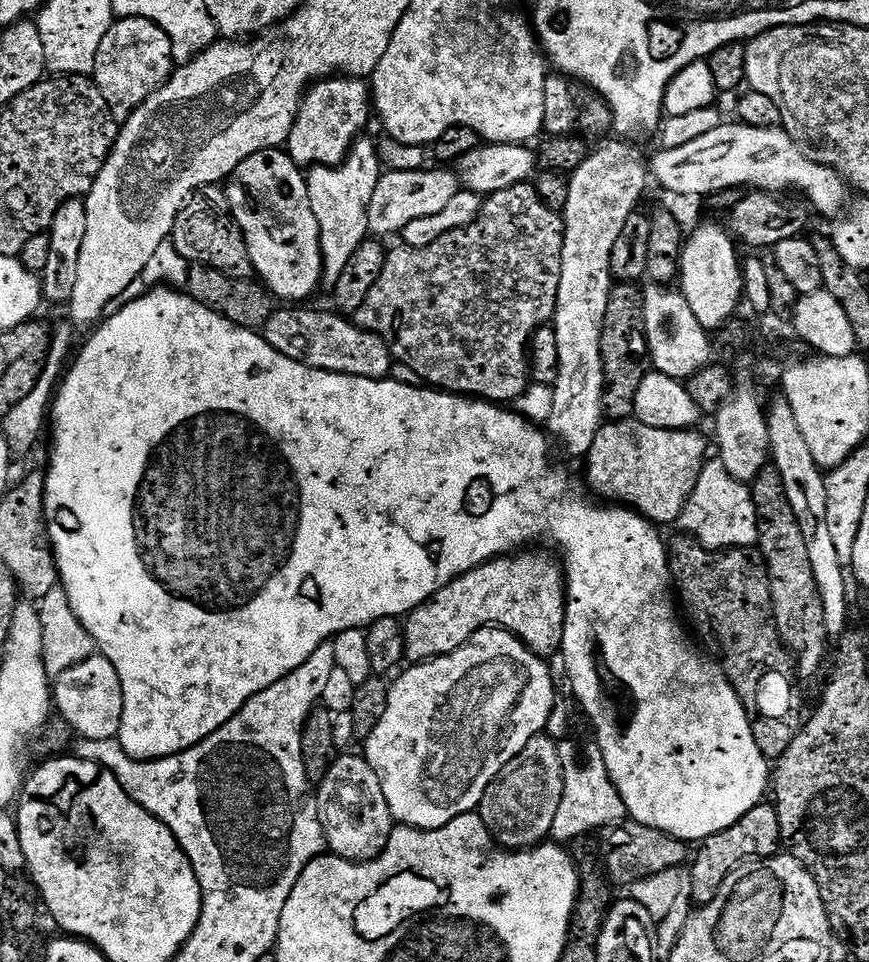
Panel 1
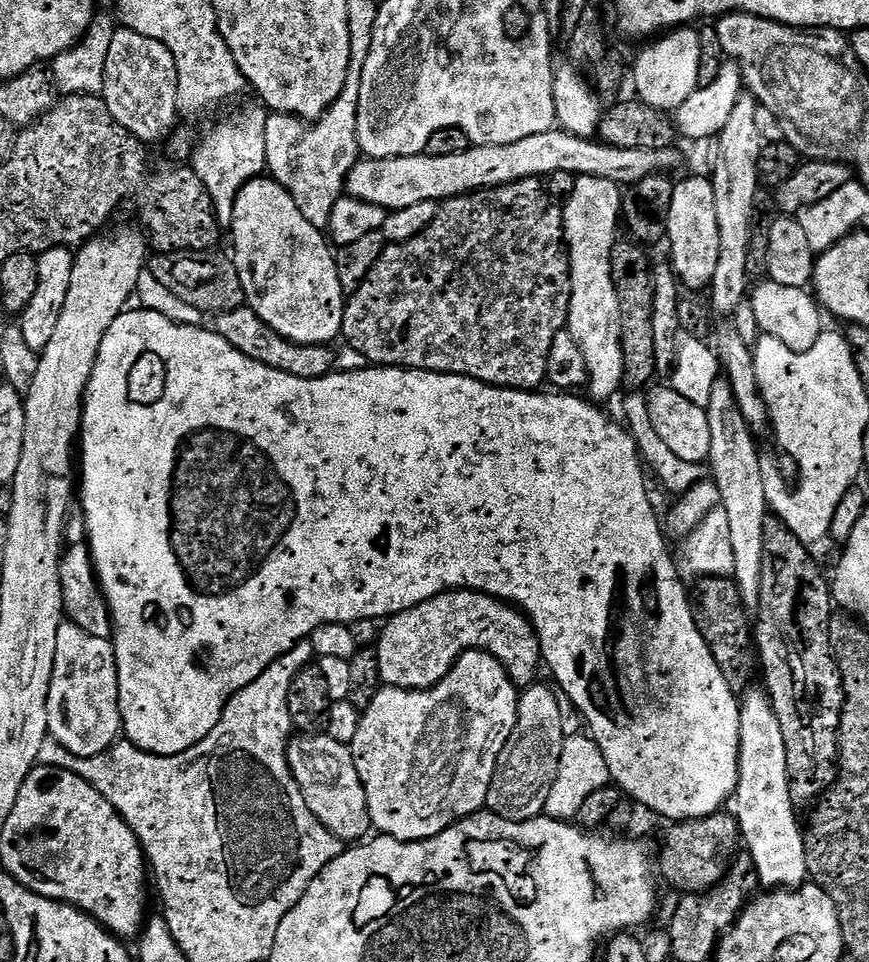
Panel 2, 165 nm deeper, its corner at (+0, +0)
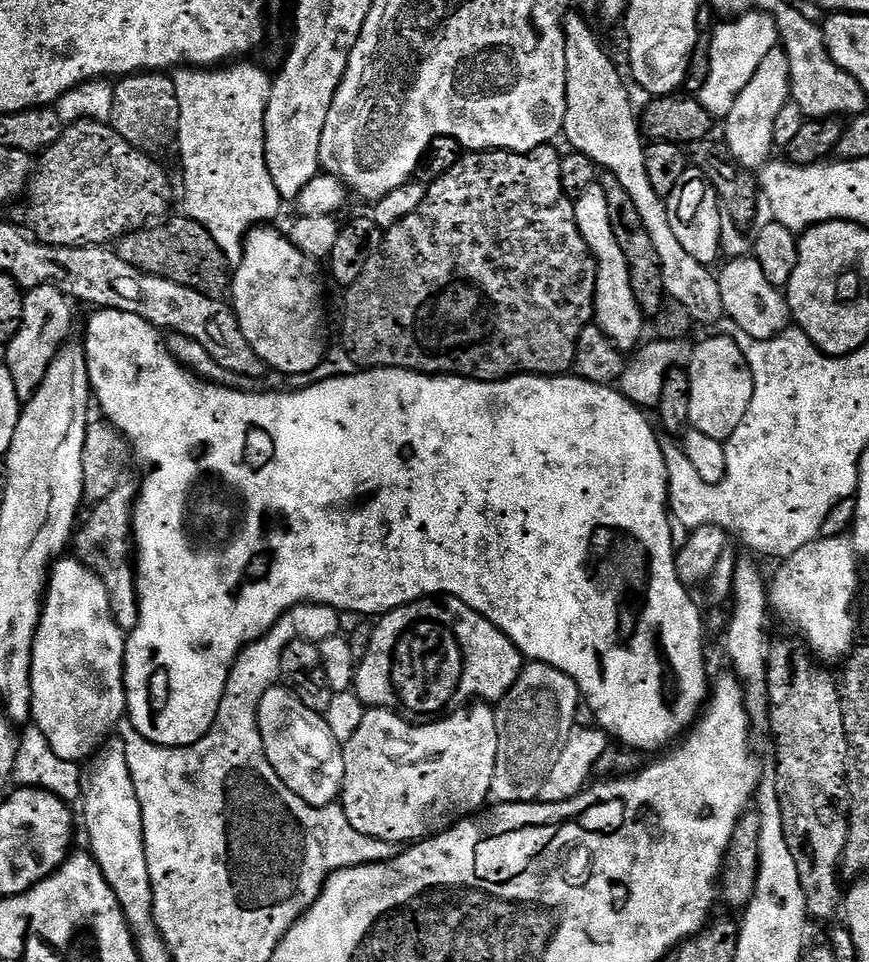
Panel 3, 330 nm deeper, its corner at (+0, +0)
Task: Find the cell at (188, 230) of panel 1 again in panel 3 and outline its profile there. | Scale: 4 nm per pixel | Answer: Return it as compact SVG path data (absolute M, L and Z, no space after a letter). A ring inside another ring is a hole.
M83 120L77 124L69 124L64 129L64 133L49 148L39 153L38 163L35 165L32 182L28 185L26 201L28 200L28 221L27 227L37 240L43 244L53 244L59 248L87 248L89 246L104 246L109 242L118 242L126 234L137 232L140 228L149 227L153 222L169 215L168 207L172 204L172 184L168 181L168 176L164 173L164 168L159 164L158 159L153 158L149 153L136 149L118 134L111 124L103 120Z

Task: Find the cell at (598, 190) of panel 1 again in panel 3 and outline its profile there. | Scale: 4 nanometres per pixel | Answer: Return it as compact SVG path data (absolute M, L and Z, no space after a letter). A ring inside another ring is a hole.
M597 183L594 186L590 186L590 190L586 190L586 194L582 194L580 200L575 201L575 206L578 230L582 234L586 246L591 250L592 256L596 259L595 323L599 324L601 330L620 347L621 352L625 354L631 353L641 343L642 337L640 335L644 332L646 317L640 311L640 306L636 301L634 290L630 284L630 270L626 262L626 254L622 254L622 246L618 246L618 238L614 238L614 230L610 226L610 210L606 206L606 194L600 189L599 183Z

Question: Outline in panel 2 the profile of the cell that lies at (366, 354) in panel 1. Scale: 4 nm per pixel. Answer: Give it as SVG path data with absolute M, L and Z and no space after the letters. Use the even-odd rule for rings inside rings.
M245 306L238 310L219 313L215 320L216 333L226 338L230 346L242 350L246 358L254 358L254 362L262 362L274 370L282 370L286 374L294 374L294 378L307 380L317 380L319 376L327 376L333 371L331 347L322 344L299 344L282 338L282 334L270 330L270 326L266 326L266 322L262 322L262 318L258 318L258 314L254 314L254 310L250 307Z

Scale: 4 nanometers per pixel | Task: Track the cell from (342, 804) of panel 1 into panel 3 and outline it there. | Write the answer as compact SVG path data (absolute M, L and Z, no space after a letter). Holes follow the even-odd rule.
M274 686L262 694L256 717L274 774L310 806L324 808L337 803L344 791L344 750L330 734L323 715L307 708L289 688Z

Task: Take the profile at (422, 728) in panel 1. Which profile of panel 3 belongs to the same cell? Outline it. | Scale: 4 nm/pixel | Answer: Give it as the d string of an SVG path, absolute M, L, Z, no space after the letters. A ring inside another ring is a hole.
M473 702L431 722L413 722L386 708L368 708L354 738L342 746L342 807L346 818L350 818L350 826L354 826L358 834L401 846L426 840L453 828L458 821L481 811L489 803L499 737L496 713L488 702Z

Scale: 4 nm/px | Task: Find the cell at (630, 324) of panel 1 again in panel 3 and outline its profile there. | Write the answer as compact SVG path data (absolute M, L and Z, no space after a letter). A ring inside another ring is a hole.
M604 172L598 180L600 189L606 194L606 206L610 210L610 226L614 230L614 238L618 238L618 246L622 246L622 254L626 254L626 262L630 270L630 284L634 290L634 296L640 306L640 311L645 317L654 318L658 310L663 306L666 293L662 282L662 262L658 258L658 250L654 250L654 241L642 223L642 217L638 215L638 206L634 206L630 194L614 178L612 172Z

